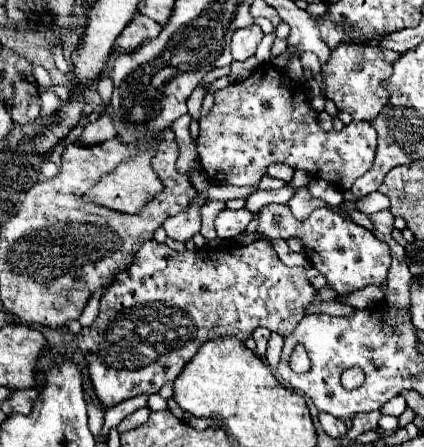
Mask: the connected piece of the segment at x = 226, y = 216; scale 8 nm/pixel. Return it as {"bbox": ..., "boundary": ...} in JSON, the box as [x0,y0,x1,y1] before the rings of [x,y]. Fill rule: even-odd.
{"bbox":[215,208,252,241],"boundary":[[[225,208],[215,220],[217,237],[224,241],[233,240],[246,230],[250,220],[252,220],[252,214],[246,208],[238,212],[230,212],[230,209]]]}

